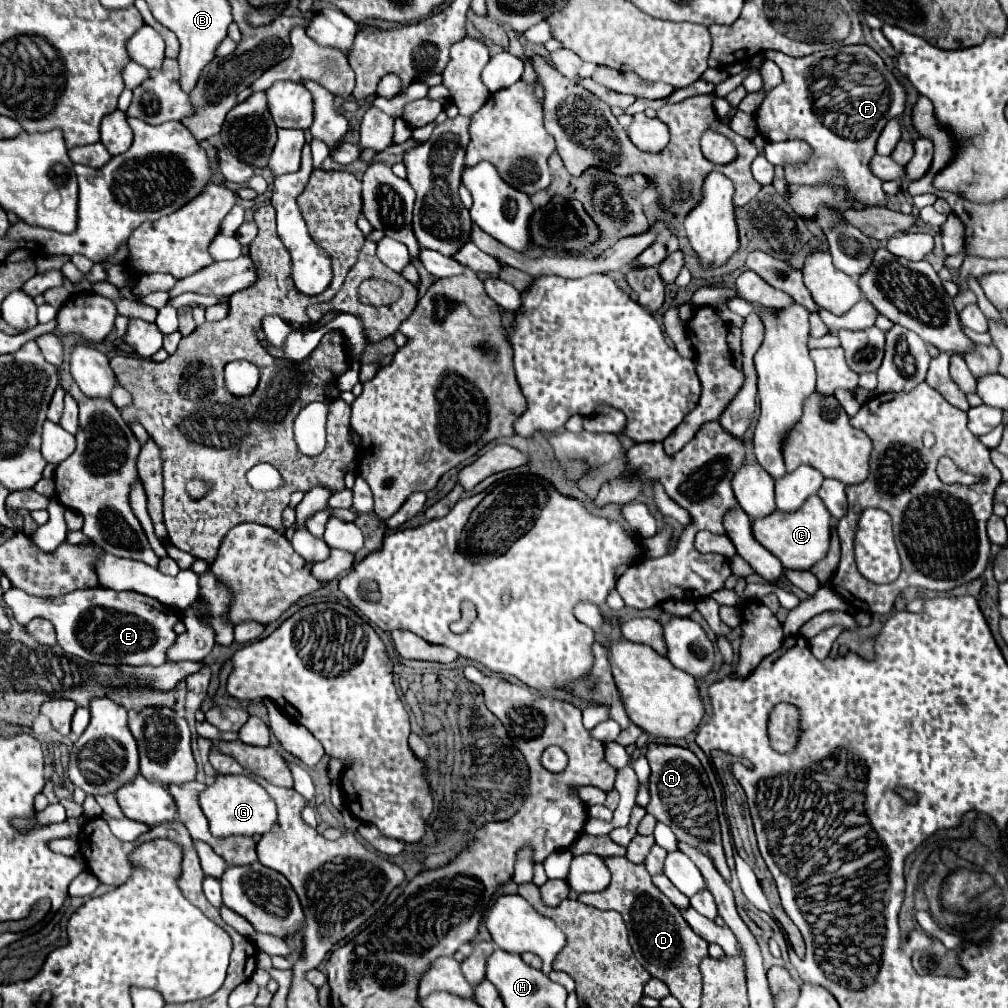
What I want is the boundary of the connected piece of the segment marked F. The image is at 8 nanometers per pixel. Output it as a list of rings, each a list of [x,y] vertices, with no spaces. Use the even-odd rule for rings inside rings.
[[[865,44],[829,48],[805,58],[793,58],[783,52],[769,50],[767,58],[781,68],[783,82],[767,94],[755,112],[759,134],[769,142],[799,138],[809,142],[815,150],[807,164],[784,166],[787,182],[831,184],[837,176],[841,176],[845,192],[849,192],[855,200],[861,200],[861,204],[879,206],[881,200],[887,200],[881,180],[869,170],[869,160],[875,154],[875,142],[887,120],[905,110],[905,90],[885,68],[883,60]],[[815,82],[821,82],[821,86],[813,88]]]

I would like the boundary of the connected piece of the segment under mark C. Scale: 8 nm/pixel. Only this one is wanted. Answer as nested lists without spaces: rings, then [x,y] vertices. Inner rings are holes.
[[[811,496],[805,506],[797,512],[779,512],[775,510],[771,516],[753,520],[753,536],[761,542],[773,556],[781,560],[785,570],[811,570],[815,562],[823,560],[829,550],[831,536],[831,514],[819,496]]]

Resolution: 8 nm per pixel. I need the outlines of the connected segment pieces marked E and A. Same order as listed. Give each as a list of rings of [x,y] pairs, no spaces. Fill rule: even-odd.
[[[99,586],[99,588],[87,588],[87,590],[73,590],[59,598],[35,598],[17,588],[11,588],[11,590],[3,592],[3,604],[9,608],[9,612],[13,614],[13,618],[19,624],[27,624],[33,618],[49,620],[55,626],[57,640],[59,640],[61,648],[73,656],[87,660],[87,662],[115,664],[115,666],[119,666],[119,664],[133,664],[133,666],[165,664],[167,648],[173,646],[177,640],[173,626],[175,626],[175,622],[179,622],[179,616],[175,612],[175,608],[165,608],[165,604],[161,604],[149,596],[141,596],[139,592],[117,592],[117,590]]]
[[[649,744],[645,756],[651,766],[651,778],[649,778],[651,802],[645,810],[653,814],[659,822],[667,824],[679,842],[685,842],[703,852],[705,856],[709,856],[717,872],[729,882],[731,872],[725,862],[721,846],[721,830],[715,810],[715,798],[699,758],[691,750],[673,744]]]

